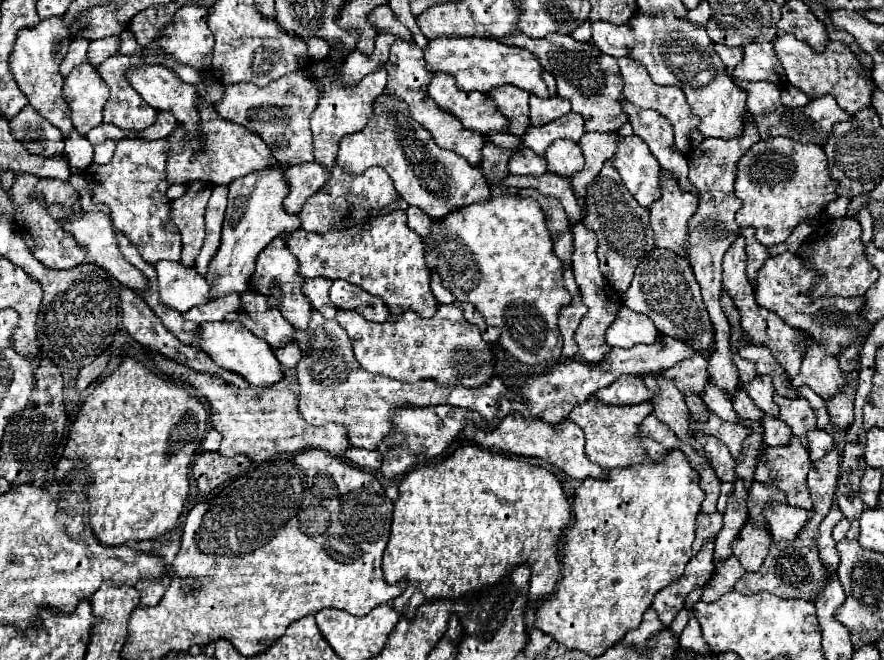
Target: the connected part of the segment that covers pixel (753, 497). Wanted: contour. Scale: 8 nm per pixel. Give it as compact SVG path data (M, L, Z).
M754 482L752 484L752 490L748 492L748 498L746 498L746 504L748 504L748 514L750 514L750 520L762 528L768 528L766 524L766 518L762 514L762 508L766 506L766 502L784 502L786 504L786 496L778 490L778 488L766 488L764 484L760 482Z

